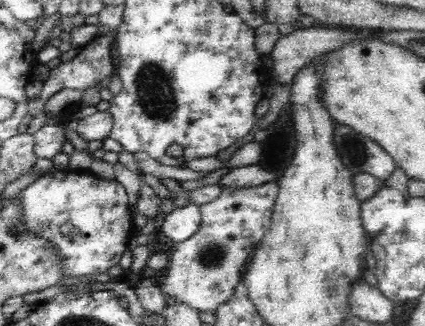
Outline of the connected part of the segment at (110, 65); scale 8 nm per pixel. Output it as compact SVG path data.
M113 32L104 33L101 36L96 36L88 44L79 48L79 54L67 62L61 62L58 66L50 69L48 80L43 83L40 94L31 99L27 113L36 117L42 115L46 101L52 95L55 95L59 90L69 87L69 89L79 89L85 91L97 84L105 77L113 76L115 73L115 58L113 58L112 45L115 45L115 36Z

